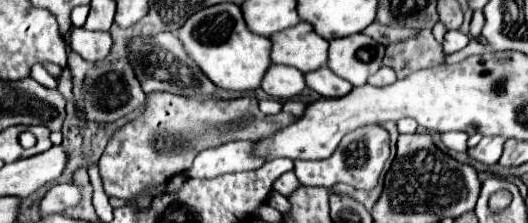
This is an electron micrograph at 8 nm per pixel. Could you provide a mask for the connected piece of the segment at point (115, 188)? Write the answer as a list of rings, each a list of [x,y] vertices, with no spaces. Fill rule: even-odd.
[[[150,93],[146,103],[148,107],[144,115],[120,127],[108,141],[98,161],[106,195],[132,199],[142,189],[168,181],[178,171],[186,171],[198,151],[206,147],[216,147],[240,139],[262,139],[262,135],[270,135],[270,131],[276,131],[278,127],[284,127],[286,123],[296,119],[294,115],[286,115],[284,111],[276,115],[262,115],[258,111],[256,97],[240,97],[232,101],[196,101],[172,93]]]

